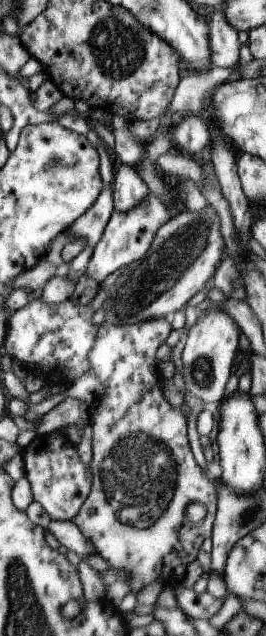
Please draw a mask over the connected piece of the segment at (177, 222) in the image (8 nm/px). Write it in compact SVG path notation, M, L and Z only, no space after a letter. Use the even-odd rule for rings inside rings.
M213 205L205 211L181 210L159 228L151 247L121 271L102 306L109 324L133 325L139 321L169 318L184 309L189 300L205 287L221 261L223 247L221 221Z

